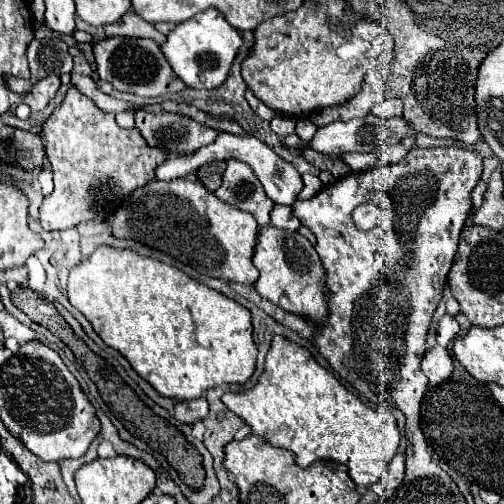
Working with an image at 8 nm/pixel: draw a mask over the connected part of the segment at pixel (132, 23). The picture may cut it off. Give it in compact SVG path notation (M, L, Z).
M134 11L126 13L120 21L112 23L112 25L106 25L104 31L106 31L108 37L114 37L114 35L122 35L122 37L148 37L148 39L154 39L158 45L166 41L166 35L156 31L156 27L152 23L144 21Z

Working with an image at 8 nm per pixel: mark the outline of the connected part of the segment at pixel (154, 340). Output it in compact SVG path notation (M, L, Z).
M100 245L86 261L70 269L68 299L92 323L102 341L120 351L142 379L146 379L160 395L180 399L174 407L174 417L180 423L192 425L208 415L208 401L202 397L206 389L222 383L246 383L256 369L258 347L252 339L252 315L244 305L196 283L178 269L152 257L142 257L132 249Z

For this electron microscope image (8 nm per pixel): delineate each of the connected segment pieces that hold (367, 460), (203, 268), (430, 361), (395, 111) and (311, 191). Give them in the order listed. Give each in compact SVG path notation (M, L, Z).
M276 335L272 339L270 351L266 355L266 369L260 381L248 391L224 393L222 403L230 411L234 411L240 419L244 419L256 435L266 437L268 443L272 443L274 447L284 447L294 451L296 463L300 467L308 467L318 459L334 459L350 469L350 477L356 485L364 487L374 485L378 479L386 475L386 467L396 455L400 443L398 425L390 411L372 409L364 405L356 395L346 391L346 387L330 371L320 367L306 347L292 343L282 335Z
M152 181L136 189L110 219L110 227L116 237L132 237L136 241L140 237L142 243L170 253L202 275L236 283L256 283L258 271L252 265L252 251L260 231L256 219L220 201L200 181Z
M436 345L430 351L426 351L426 355L422 359L422 371L428 377L430 385L438 385L452 375L454 361L444 347Z
M386 99L382 103L378 103L374 109L372 109L374 115L378 115L380 119L390 119L394 115L402 115L402 99Z
M304 173L304 175L302 175L302 181L304 181L304 189L302 189L300 195L298 195L298 197L302 197L302 199L308 199L308 197L316 195L316 193L324 187L322 181L320 181L318 177L310 175L310 173Z

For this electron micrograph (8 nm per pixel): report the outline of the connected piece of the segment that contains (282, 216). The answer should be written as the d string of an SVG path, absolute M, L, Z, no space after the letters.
M274 205L270 217L272 217L270 225L276 227L276 229L298 231L298 227L300 227L300 221L292 215L292 207L286 207L286 205Z

